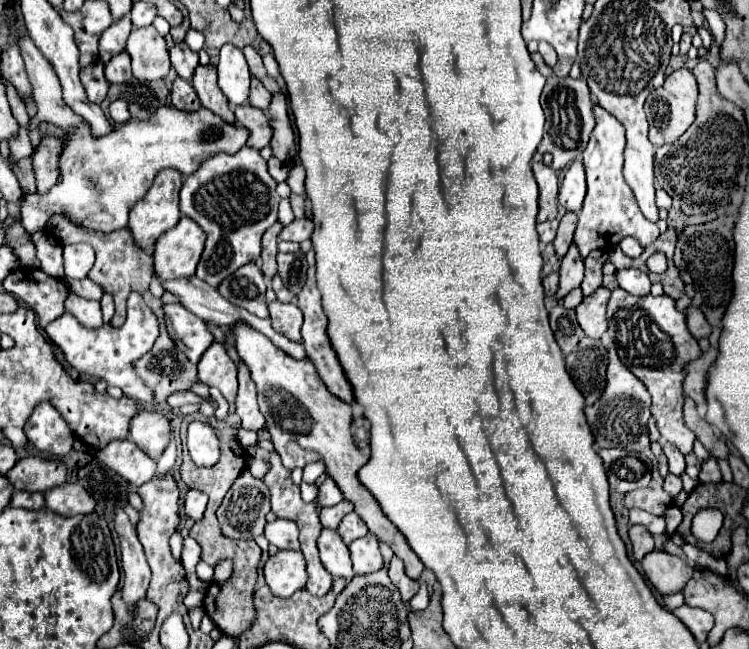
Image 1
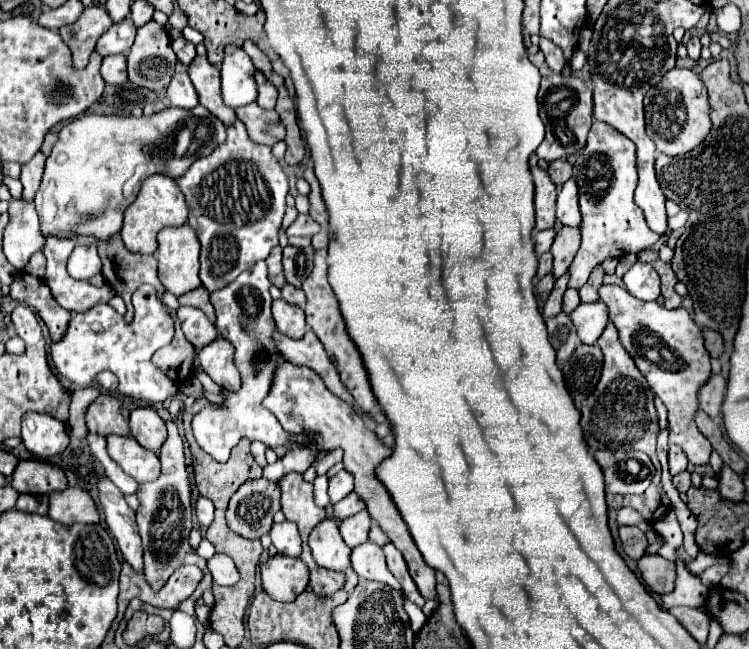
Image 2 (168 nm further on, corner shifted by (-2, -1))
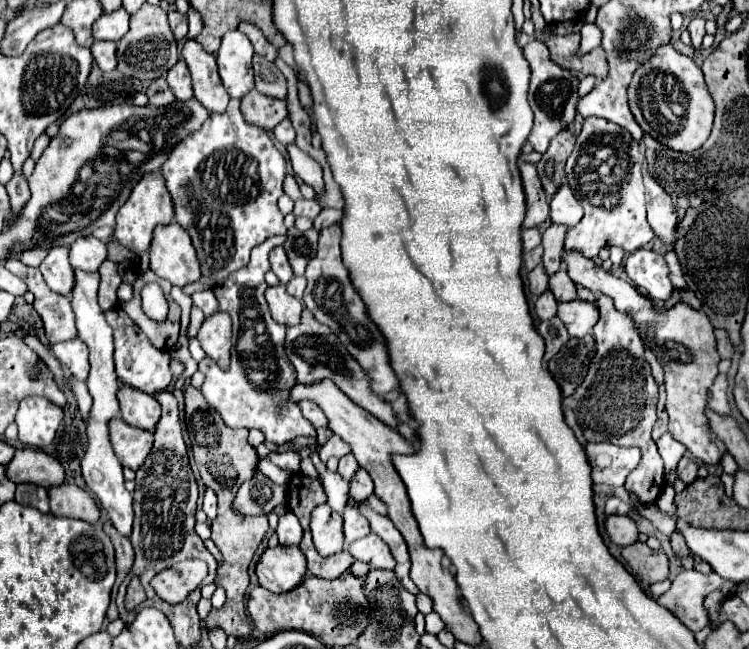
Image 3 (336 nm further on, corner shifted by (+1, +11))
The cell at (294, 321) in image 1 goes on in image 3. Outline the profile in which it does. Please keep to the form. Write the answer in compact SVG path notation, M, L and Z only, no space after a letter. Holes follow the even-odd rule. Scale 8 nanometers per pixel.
M277 285L277 287L267 287L265 291L265 299L269 303L269 311L271 311L271 317L289 327L289 325L297 325L299 319L301 319L301 301L295 299L293 295L287 293L285 285Z

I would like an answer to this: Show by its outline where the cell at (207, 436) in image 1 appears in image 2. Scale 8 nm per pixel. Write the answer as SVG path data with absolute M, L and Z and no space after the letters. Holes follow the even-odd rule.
M258 261L254 267L250 267L248 271L244 271L242 275L238 275L234 279L234 283L226 285L224 289L218 289L216 293L210 295L210 301L216 309L216 329L218 333L228 339L236 353L234 353L234 363L236 367L240 369L240 375L242 375L242 387L240 391L236 393L226 393L226 401L224 401L224 407L222 409L216 409L216 407L206 407L202 409L198 415L194 415L192 419L192 431L194 431L194 437L198 441L198 445L210 455L214 457L216 461L224 463L228 461L228 455L232 451L232 447L242 439L250 439L250 441L262 441L266 447L278 447L278 445L298 445L298 443L304 443L304 435L290 435L282 429L282 425L278 423L278 419L266 409L262 407L262 399L268 395L268 389L270 389L270 381L272 381L272 373L276 369L276 363L280 361L280 353L278 349L274 347L270 335L272 331L276 329L274 325L274 319L272 319L272 311L270 311L270 305L272 305L272 297L270 297L270 281L268 281L268 273L266 273L266 263L264 261Z

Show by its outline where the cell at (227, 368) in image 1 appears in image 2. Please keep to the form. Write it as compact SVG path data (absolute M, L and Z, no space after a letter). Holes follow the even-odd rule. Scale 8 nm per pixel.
M216 337L198 353L198 363L204 369L204 373L208 373L210 379L224 391L240 389L240 373L236 371L232 355L234 347L222 337Z

